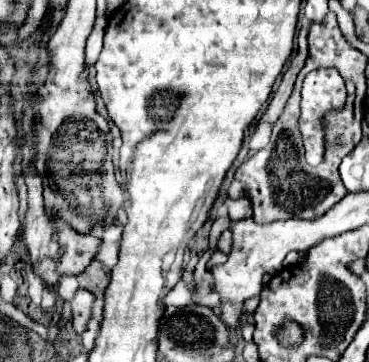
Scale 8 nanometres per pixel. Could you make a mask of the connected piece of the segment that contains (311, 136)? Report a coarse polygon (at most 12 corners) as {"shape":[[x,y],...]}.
{"shape":[[333,68],[313,70],[301,90],[301,134],[309,166],[323,162],[323,116],[345,106]]}

